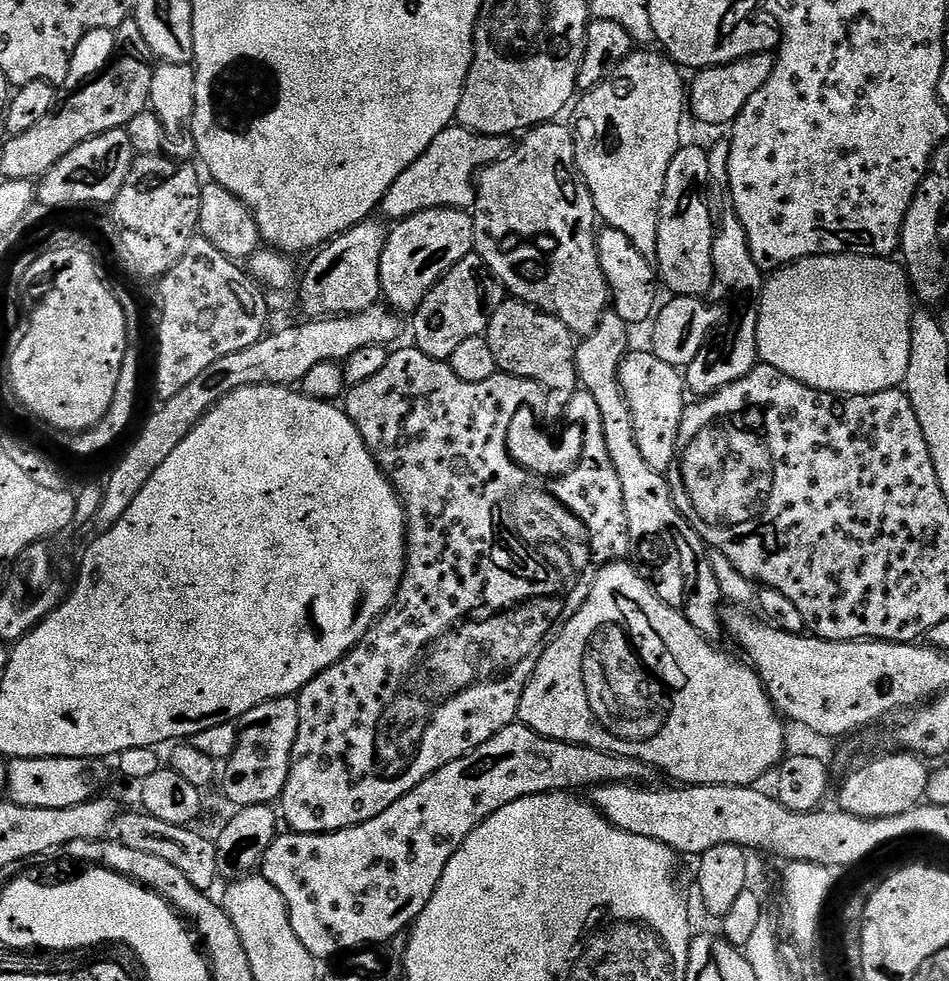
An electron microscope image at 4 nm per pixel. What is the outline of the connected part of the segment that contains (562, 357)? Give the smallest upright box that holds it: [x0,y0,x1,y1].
[486,298,578,397]

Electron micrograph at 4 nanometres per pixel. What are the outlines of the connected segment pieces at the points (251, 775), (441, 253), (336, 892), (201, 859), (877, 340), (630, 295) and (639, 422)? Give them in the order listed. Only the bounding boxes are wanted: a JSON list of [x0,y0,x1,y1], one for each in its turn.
[[222,696,298,809],[380,208,474,314],[258,722,654,962],[107,810,218,892],[757,256,914,396],[596,226,658,325],[620,351,686,473]]

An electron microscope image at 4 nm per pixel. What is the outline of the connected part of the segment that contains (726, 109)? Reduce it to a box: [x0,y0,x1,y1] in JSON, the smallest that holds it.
[686,52,776,125]

